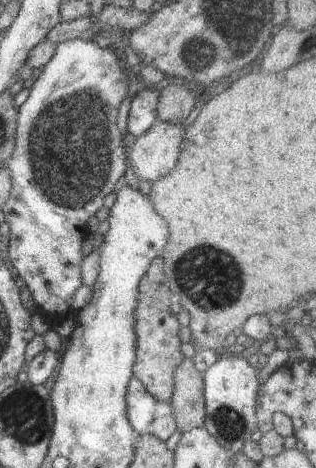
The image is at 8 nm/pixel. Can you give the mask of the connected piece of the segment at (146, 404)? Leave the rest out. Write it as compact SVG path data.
M133 375L126 390L127 416L136 434L149 435L152 432L152 422L158 411L159 403L143 386L143 383Z

